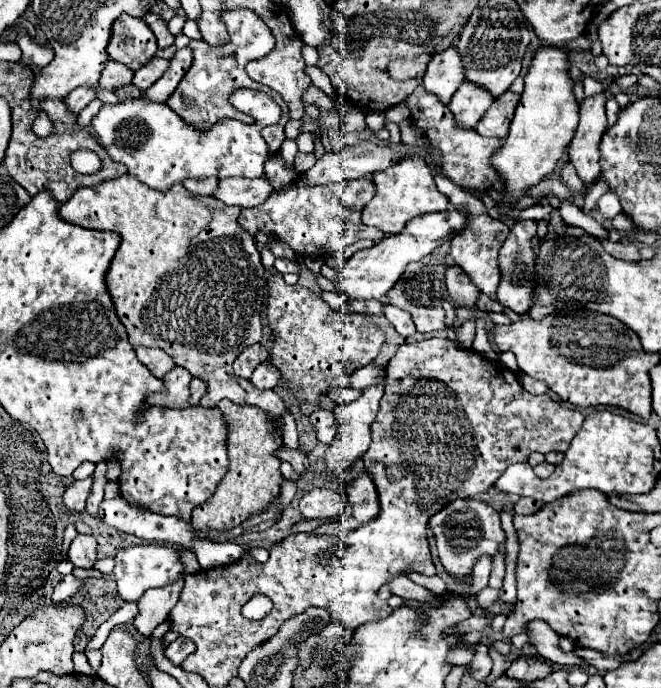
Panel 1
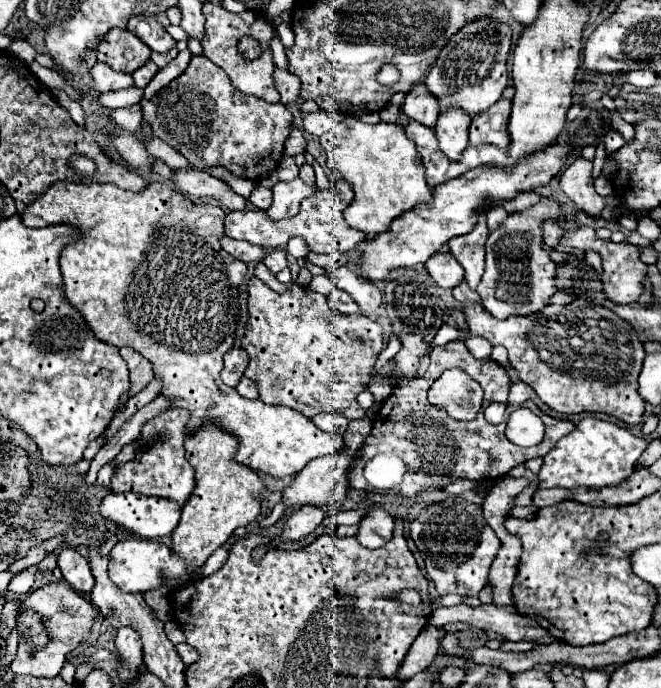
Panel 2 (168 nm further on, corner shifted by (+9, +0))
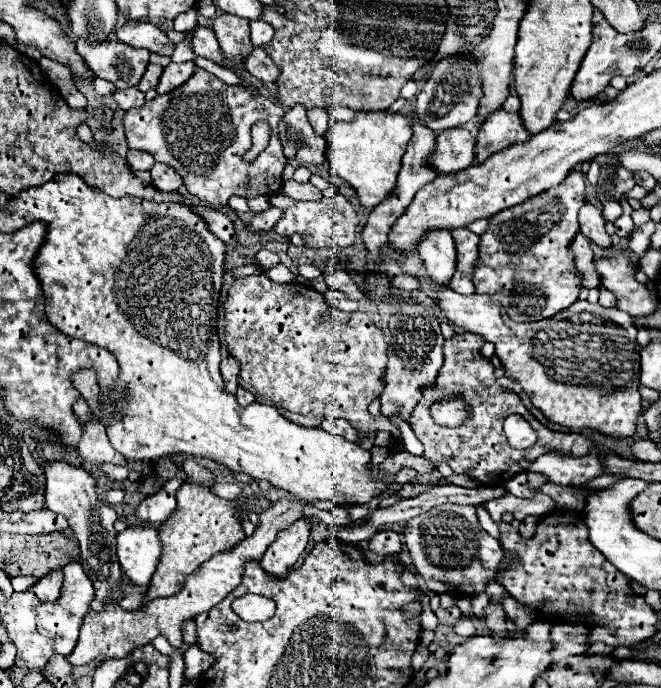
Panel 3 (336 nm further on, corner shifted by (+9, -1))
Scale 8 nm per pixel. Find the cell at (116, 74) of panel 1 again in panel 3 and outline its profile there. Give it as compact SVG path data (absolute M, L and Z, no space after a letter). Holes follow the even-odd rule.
M134 86L134 88L124 88L124 90L114 90L112 98L118 102L120 108L130 110L130 106L142 106L144 104L144 94Z

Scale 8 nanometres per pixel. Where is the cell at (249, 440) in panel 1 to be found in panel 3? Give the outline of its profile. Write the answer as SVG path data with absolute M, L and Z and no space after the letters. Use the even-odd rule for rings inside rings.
M188 458L182 464L182 470L186 472L186 482L178 488L176 494L176 510L172 518L160 526L160 540L164 544L162 548L162 560L150 580L146 602L160 598L160 596L172 596L182 590L182 584L186 576L198 570L206 560L210 560L218 552L226 552L232 546L236 546L244 538L242 522L238 518L240 502L238 500L226 500L212 492L212 484L216 484L216 476L212 470L200 466L196 460Z

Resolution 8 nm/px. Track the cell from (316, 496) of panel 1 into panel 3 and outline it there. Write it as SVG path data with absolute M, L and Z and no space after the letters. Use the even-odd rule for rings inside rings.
M310 518L296 520L290 528L278 532L278 538L268 546L262 556L262 568L274 576L286 576L286 570L294 566L298 556L304 552L312 530Z

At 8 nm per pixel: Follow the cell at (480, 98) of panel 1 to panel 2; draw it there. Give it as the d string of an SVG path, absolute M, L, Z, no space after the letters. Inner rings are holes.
M446 111L438 117L436 137L440 141L440 149L450 161L460 161L462 151L468 147L468 127L470 117L462 115L462 111Z

